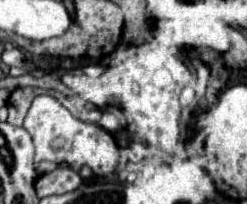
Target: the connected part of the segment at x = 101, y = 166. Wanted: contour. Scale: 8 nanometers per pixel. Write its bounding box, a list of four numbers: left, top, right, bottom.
[23,96,119,176]

